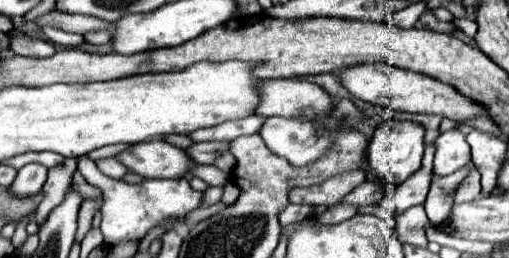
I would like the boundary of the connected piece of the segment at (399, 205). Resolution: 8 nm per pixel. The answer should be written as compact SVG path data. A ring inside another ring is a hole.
M426 144L421 169L415 171L411 175L411 179L405 179L397 187L397 191L393 195L393 215L399 215L405 209L409 209L411 205L419 205L419 203L425 201L429 185L431 185L431 179L433 179L431 177L431 169L433 169L434 153L435 145Z

